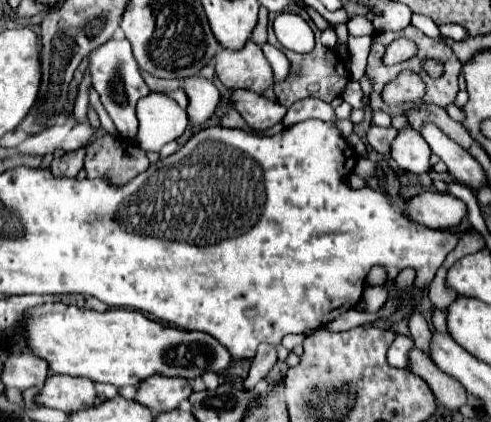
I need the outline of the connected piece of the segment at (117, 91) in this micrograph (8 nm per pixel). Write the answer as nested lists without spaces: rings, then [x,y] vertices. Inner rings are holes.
[[[112,38],[100,48],[96,48],[90,54],[90,70],[92,70],[92,86],[100,94],[102,106],[108,110],[110,118],[116,124],[116,130],[124,138],[134,138],[138,132],[138,120],[136,120],[136,102],[150,94],[146,82],[140,76],[138,64],[132,56],[130,42],[126,38]]]

